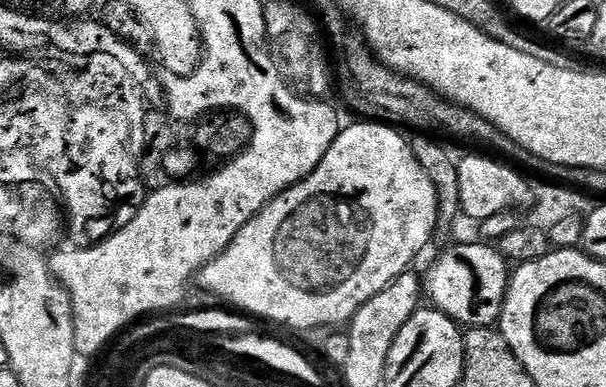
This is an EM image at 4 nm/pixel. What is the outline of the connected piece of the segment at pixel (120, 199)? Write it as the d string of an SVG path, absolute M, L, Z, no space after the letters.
M69 177L56 185L67 220L67 233L74 248L89 248L104 241L131 223L147 196L146 184L139 180L132 189L81 189L81 177Z

